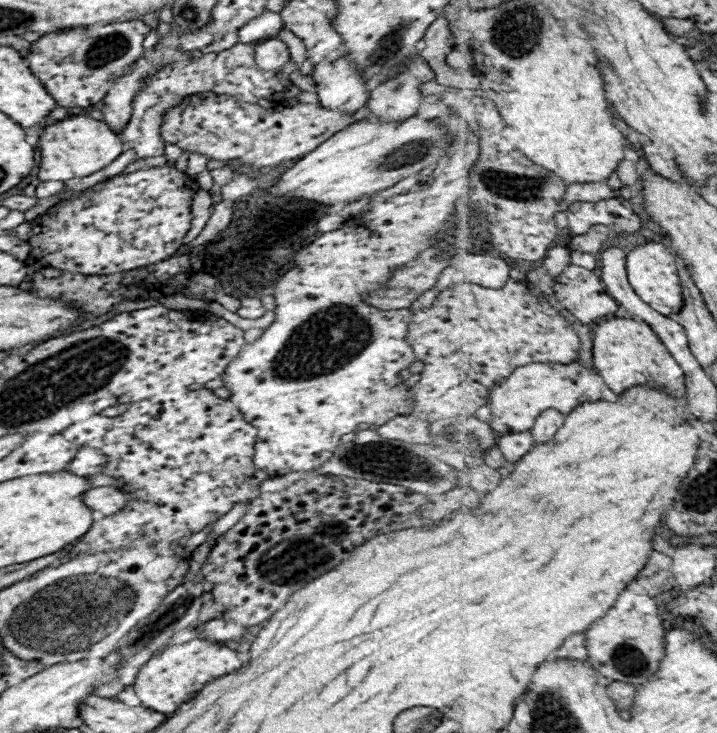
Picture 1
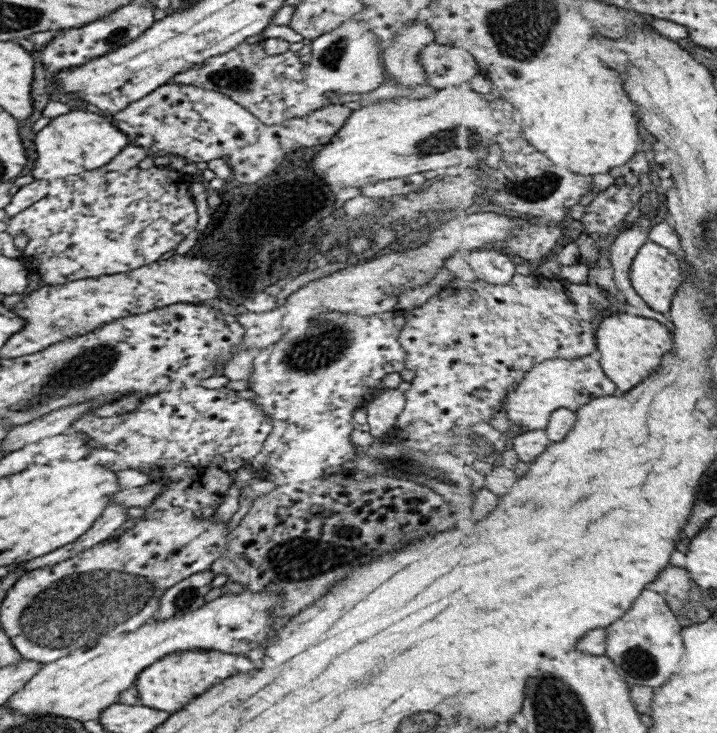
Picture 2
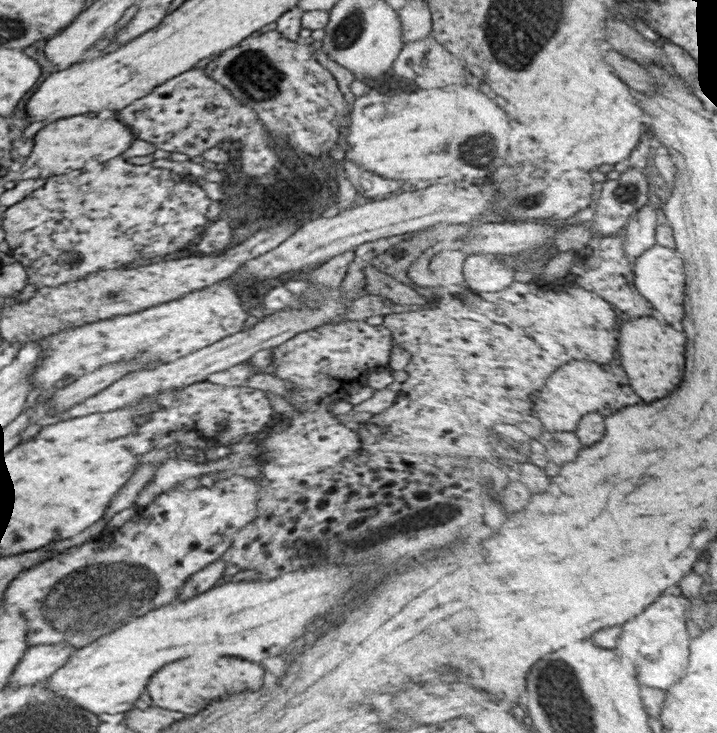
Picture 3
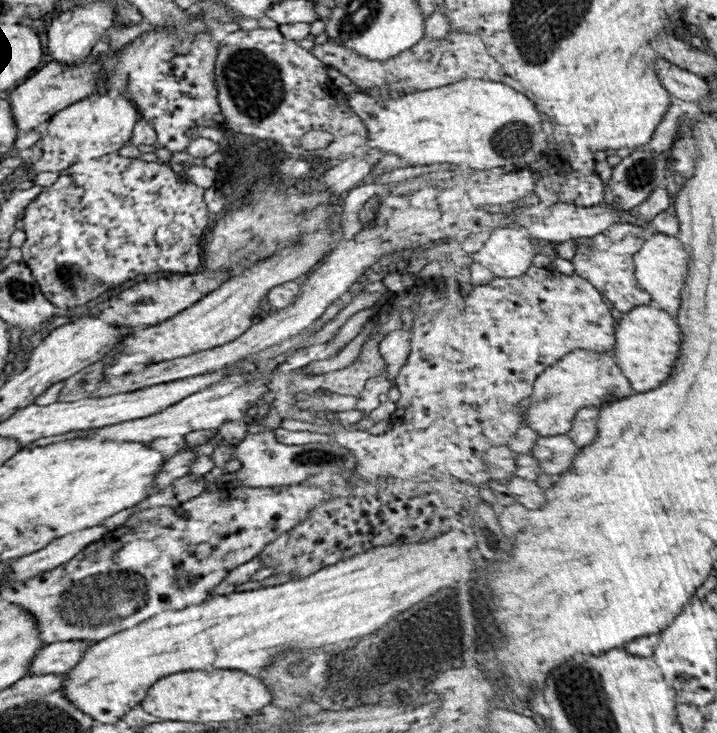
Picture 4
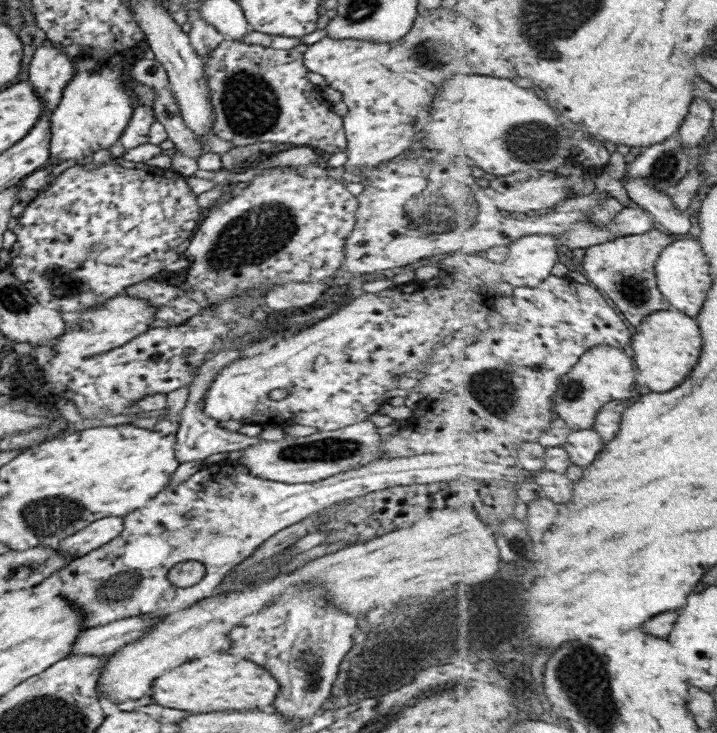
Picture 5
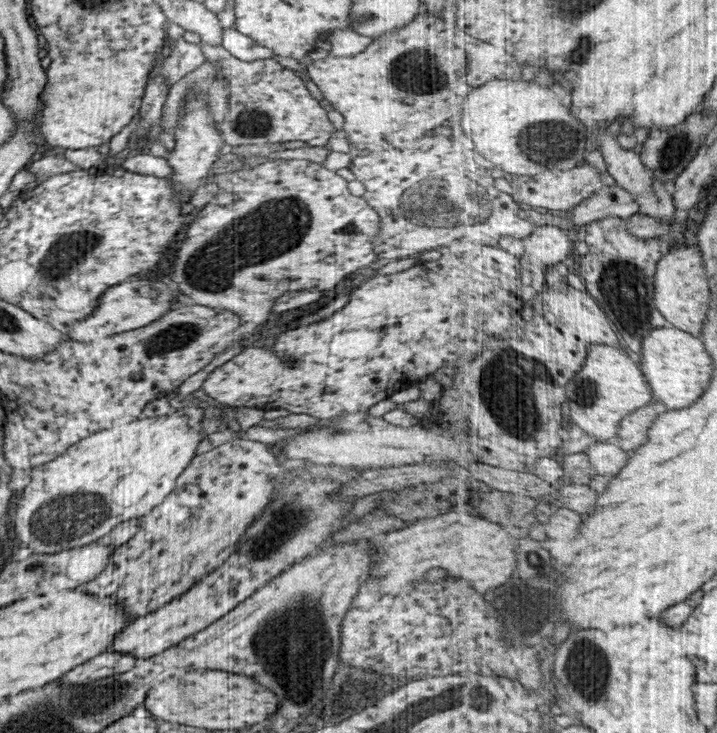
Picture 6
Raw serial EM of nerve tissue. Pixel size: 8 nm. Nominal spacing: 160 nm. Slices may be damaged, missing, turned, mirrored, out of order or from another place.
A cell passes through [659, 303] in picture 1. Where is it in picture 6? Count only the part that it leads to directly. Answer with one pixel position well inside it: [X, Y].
[682, 283]

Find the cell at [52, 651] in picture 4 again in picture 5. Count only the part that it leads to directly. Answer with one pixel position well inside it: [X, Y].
[101, 641]

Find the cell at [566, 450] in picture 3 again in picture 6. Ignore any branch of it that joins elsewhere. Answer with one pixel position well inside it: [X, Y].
[608, 459]

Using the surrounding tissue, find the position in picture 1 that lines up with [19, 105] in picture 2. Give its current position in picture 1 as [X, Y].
[19, 105]

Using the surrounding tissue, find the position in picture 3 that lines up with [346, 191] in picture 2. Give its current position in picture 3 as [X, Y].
[345, 195]

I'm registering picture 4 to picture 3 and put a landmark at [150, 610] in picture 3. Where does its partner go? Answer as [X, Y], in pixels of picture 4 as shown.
[143, 620]

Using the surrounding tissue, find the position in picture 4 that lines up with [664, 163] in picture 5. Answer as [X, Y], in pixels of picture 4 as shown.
[657, 158]

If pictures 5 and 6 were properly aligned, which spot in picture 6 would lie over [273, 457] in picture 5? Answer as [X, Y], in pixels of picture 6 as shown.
[268, 438]

